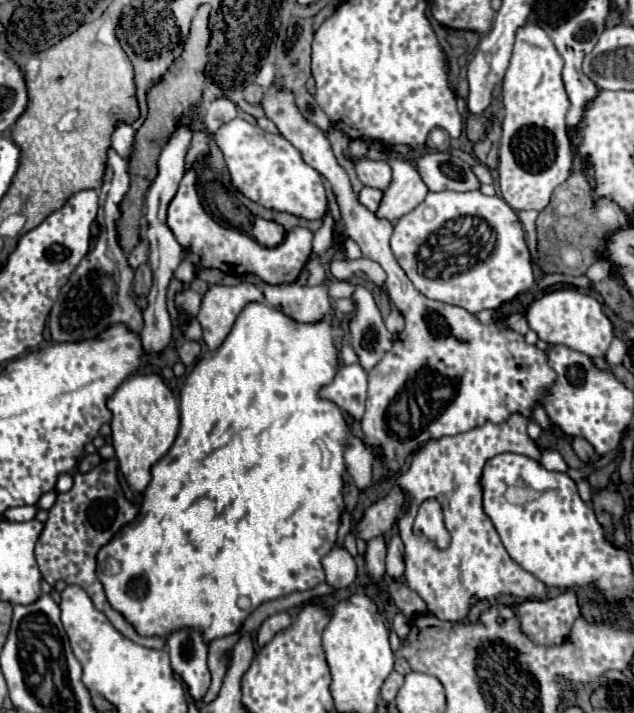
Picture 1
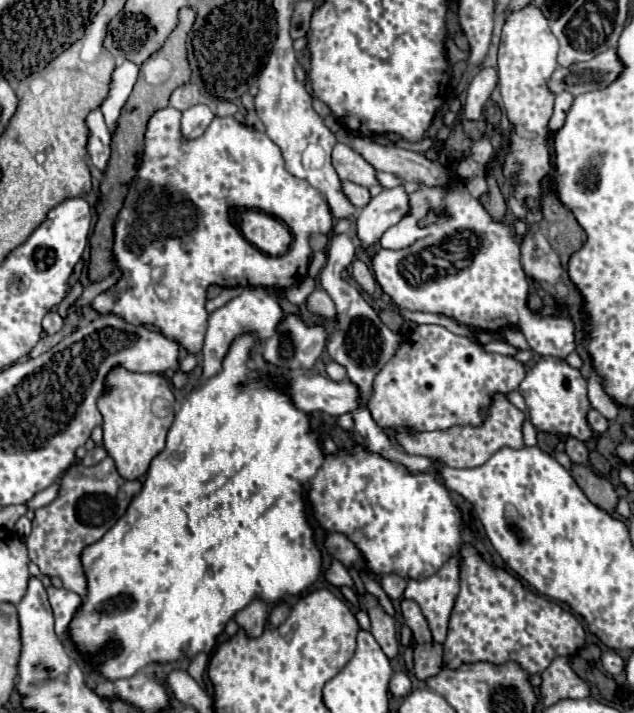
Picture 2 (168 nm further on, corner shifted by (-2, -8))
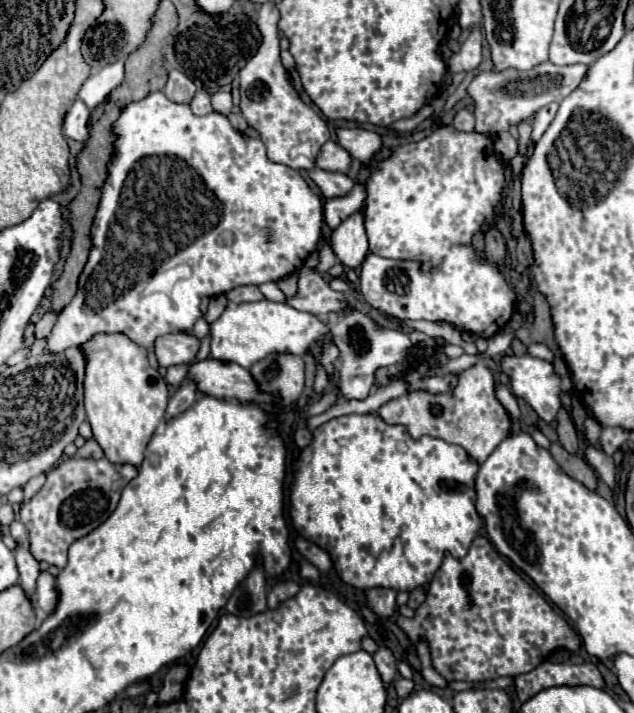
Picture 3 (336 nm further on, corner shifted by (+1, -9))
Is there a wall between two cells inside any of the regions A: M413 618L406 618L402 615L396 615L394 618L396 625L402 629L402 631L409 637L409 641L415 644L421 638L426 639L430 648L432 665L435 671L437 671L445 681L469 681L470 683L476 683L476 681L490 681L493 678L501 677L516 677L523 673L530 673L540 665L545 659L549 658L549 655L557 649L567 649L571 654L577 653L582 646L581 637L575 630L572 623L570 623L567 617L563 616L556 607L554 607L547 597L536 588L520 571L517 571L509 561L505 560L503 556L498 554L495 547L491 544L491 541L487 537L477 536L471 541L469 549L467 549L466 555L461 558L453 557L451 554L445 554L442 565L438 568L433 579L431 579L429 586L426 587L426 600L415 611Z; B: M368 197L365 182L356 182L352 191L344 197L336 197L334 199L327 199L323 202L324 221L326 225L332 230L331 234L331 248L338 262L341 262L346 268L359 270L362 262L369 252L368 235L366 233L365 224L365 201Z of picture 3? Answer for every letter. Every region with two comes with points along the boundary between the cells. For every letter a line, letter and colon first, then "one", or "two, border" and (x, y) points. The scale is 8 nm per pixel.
A: one
B: two, border (363, 209), (352, 212), (332, 230)

